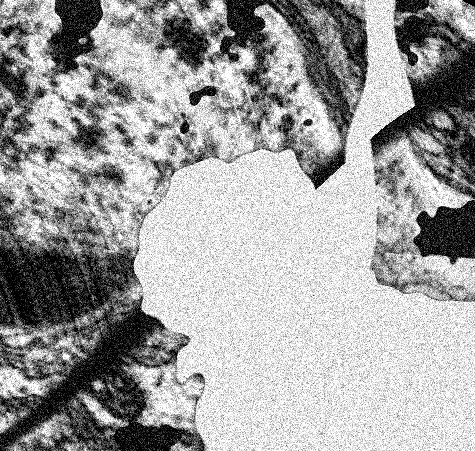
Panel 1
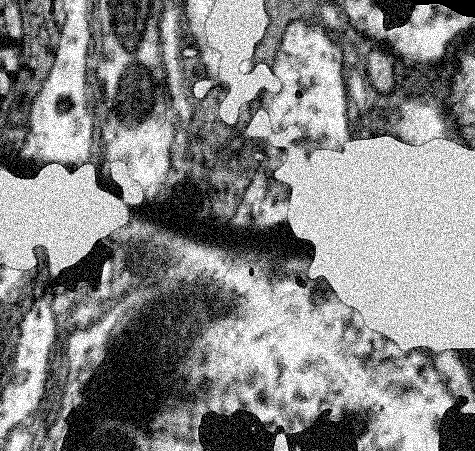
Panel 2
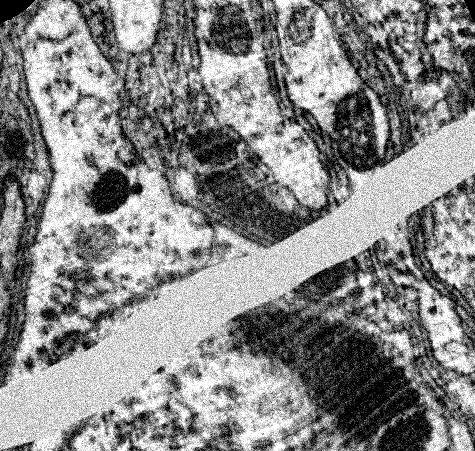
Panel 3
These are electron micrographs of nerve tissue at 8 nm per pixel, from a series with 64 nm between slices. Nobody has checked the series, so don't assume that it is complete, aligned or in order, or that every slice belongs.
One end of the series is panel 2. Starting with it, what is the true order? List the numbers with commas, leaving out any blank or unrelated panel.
2, 3, 1

